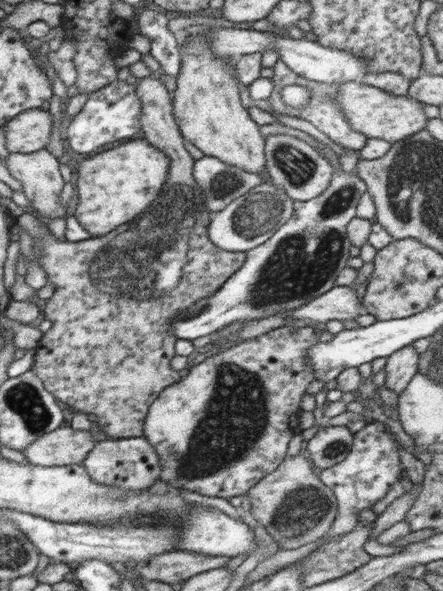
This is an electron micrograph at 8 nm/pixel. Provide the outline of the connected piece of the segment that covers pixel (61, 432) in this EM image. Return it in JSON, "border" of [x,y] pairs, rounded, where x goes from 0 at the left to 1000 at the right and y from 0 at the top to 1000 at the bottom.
{"border":[[[160,721],[131,723],[93,736],[50,760],[68,785],[97,790],[138,790],[149,785],[183,785],[233,738],[217,729],[192,731]]]}

